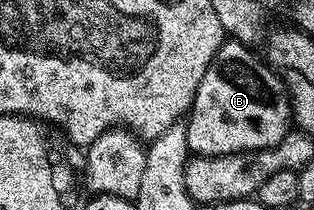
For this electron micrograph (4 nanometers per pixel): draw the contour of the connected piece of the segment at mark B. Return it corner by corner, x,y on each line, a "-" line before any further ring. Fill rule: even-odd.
226,40
218,48
214,60
210,60
210,68
206,68
206,76
202,76
202,84
198,84
198,92
192,101
192,108
186,115
186,140
188,149
193,155
222,156
223,154
245,154
248,150
265,150
277,146
290,133
293,125
292,100
284,79
268,65
263,57
255,58
253,51
235,40

